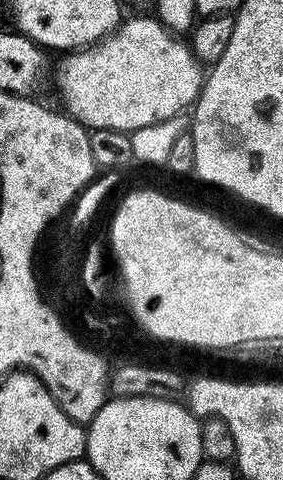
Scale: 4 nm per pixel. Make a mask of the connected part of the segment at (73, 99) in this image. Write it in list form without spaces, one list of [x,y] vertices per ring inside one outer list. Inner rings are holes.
[[[150,16],[151,18],[131,18],[120,21],[118,28],[109,35],[108,38],[102,38],[101,41],[95,43],[93,46],[85,46],[81,50],[73,50],[62,55],[63,58],[59,62],[59,67],[55,70],[55,82],[59,85],[59,94],[63,97],[62,109],[66,111],[70,117],[74,118],[76,122],[82,122],[84,126],[90,128],[92,131],[97,129],[115,129],[130,132],[132,130],[140,130],[149,124],[157,124],[164,122],[170,118],[182,115],[183,109],[190,107],[195,99],[199,97],[200,90],[203,89],[205,81],[205,70],[201,65],[195,53],[191,51],[190,45],[182,37],[176,36],[172,31],[168,30],[166,26],[159,23],[158,17]]]

